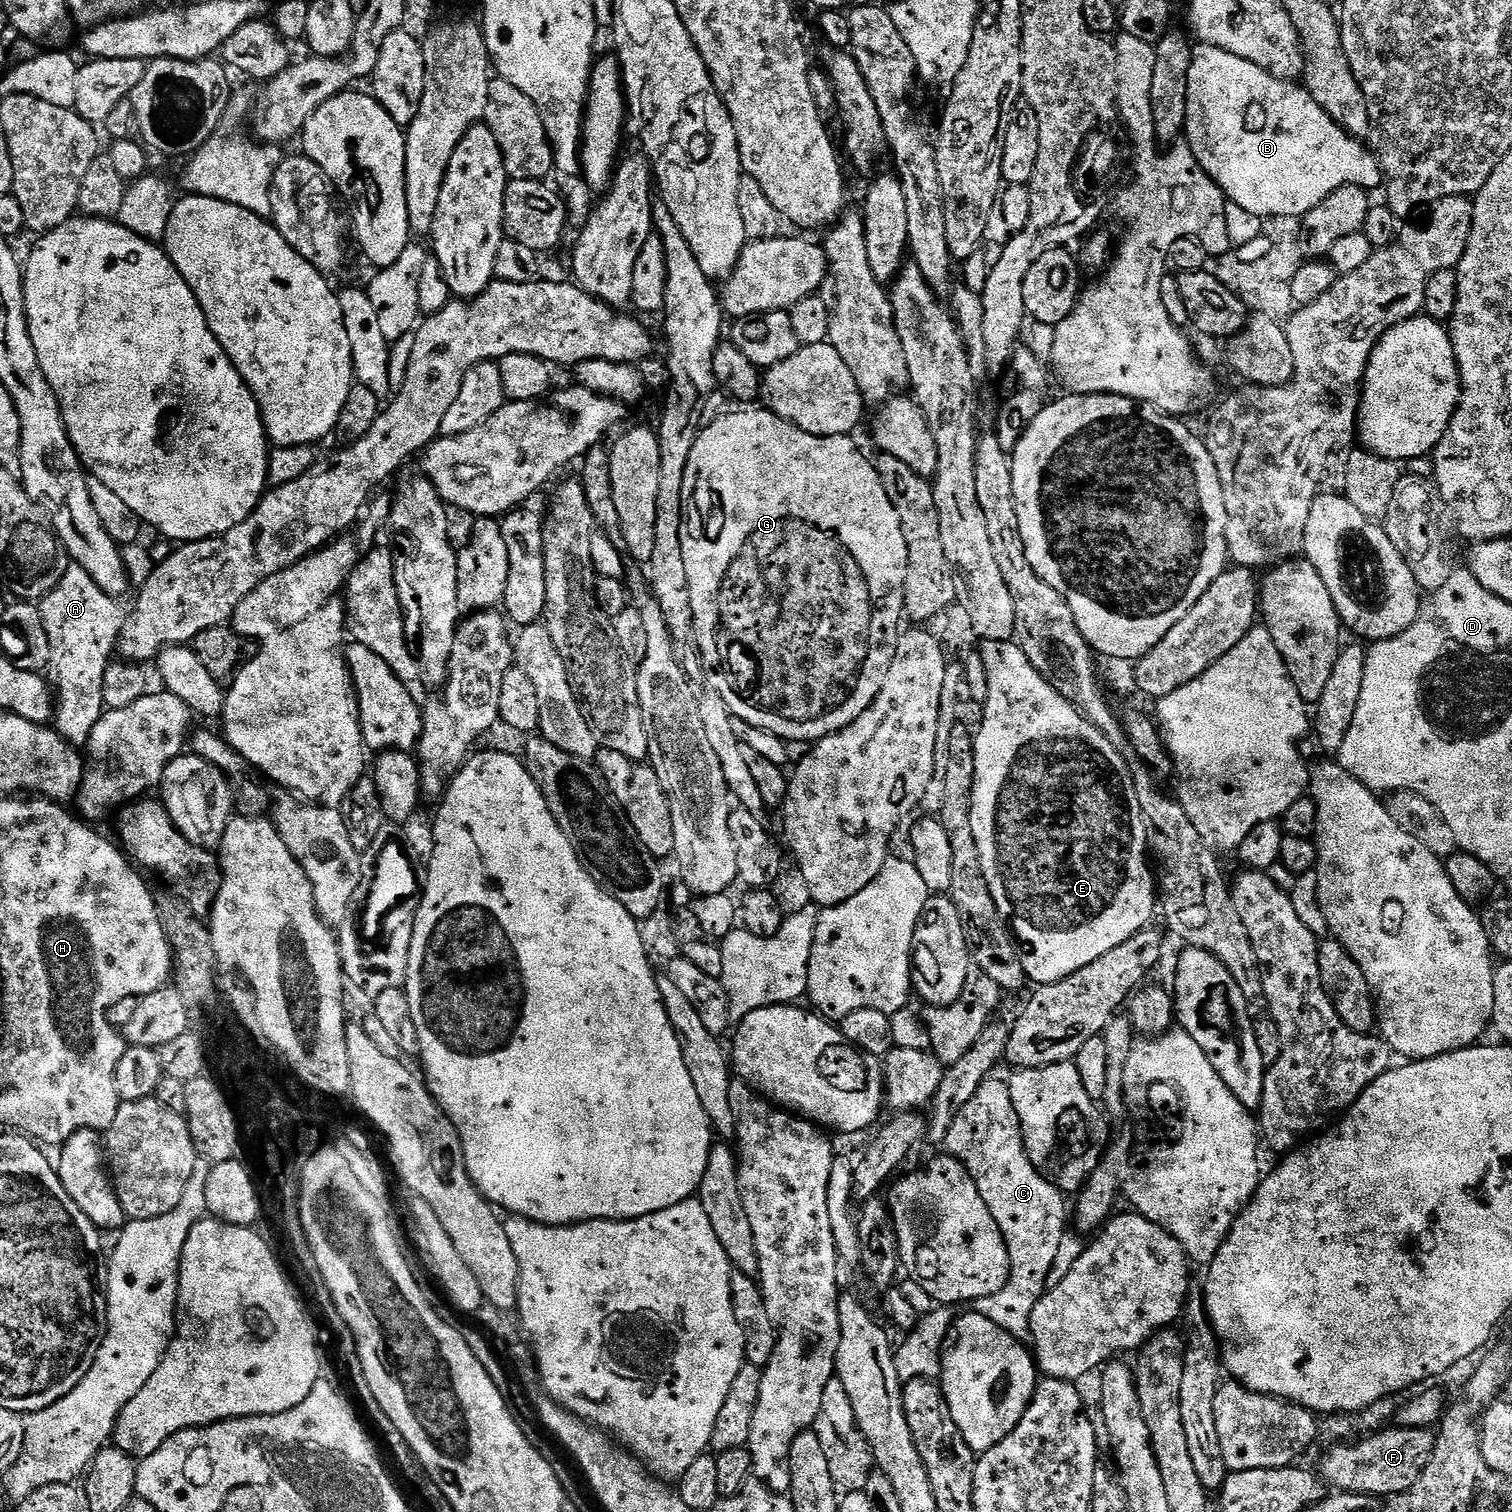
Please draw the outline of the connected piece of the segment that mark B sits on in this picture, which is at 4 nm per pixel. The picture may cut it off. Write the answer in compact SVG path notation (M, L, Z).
M1197 43L1193 47L1190 70L1186 78L1186 122L1182 136L1188 149L1194 154L1194 158L1198 158L1202 170L1206 170L1208 177L1224 192L1225 201L1237 203L1247 213L1261 218L1274 215L1292 215L1303 218L1324 199L1329 198L1330 194L1334 194L1339 188L1346 187L1347 184L1365 190L1373 190L1372 188L1381 187L1382 184L1380 162L1374 155L1373 149L1371 147L1368 147L1369 149L1363 148L1360 145L1363 143L1357 137L1350 136L1346 129L1338 126L1338 122L1334 122L1334 118L1330 118L1330 114L1326 114L1326 110L1322 110L1322 106L1318 106L1318 102L1314 102L1314 98L1307 88L1291 80L1280 80L1268 70L1262 69L1261 66L1256 66L1253 62L1248 62L1235 54L1227 53L1226 50L1219 49L1218 46Z

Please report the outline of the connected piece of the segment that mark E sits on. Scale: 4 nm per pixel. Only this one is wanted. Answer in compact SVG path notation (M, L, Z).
M986 640L979 646L981 648L978 649L978 655L984 663L989 696L982 705L984 725L981 726L980 733L977 731L974 736L976 757L970 830L974 830L974 842L978 846L978 858L982 862L982 874L990 886L990 894L994 894L994 902L1001 916L1010 918L1010 931L1022 945L1020 961L1025 977L1031 983L1033 980L1033 985L1036 986L1053 984L1062 978L1070 978L1070 974L1082 970L1082 966L1090 966L1090 962L1098 962L1102 954L1110 954L1114 946L1122 946L1126 938L1134 938L1134 934L1149 927L1151 920L1148 919L1151 918L1152 911L1157 911L1158 908L1158 884L1150 867L1148 843L1144 838L1142 806L1138 802L1136 783L1123 754L1104 739L1102 730L1088 723L1087 718L1080 714L1079 708L1074 707L1061 692L1048 684L1047 678L1033 666L1030 658L1026 658L1019 643Z

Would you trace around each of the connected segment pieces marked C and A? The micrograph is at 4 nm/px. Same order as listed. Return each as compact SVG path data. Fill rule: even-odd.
M996 1079L984 1080L974 1098L960 1108L943 1147L947 1155L961 1160L976 1179L982 1202L990 1206L990 1214L994 1214L1010 1254L1008 1284L998 1294L971 1301L971 1311L990 1318L994 1326L1006 1330L1014 1339L1028 1342L1032 1338L1032 1311L1045 1294L1046 1276L1054 1266L1058 1246L1066 1233L1064 1219L1069 1219L1070 1212L1064 1209L1065 1193L1032 1165L1024 1149L1024 1135L1014 1102L1010 1102L1008 1085L1003 1079Z
M75 566L65 567L58 586L39 601L42 624L50 642L46 676L54 689L54 727L69 747L85 747L106 711L102 678L117 651L124 625L126 608L120 603L117 597L103 592L86 570Z

